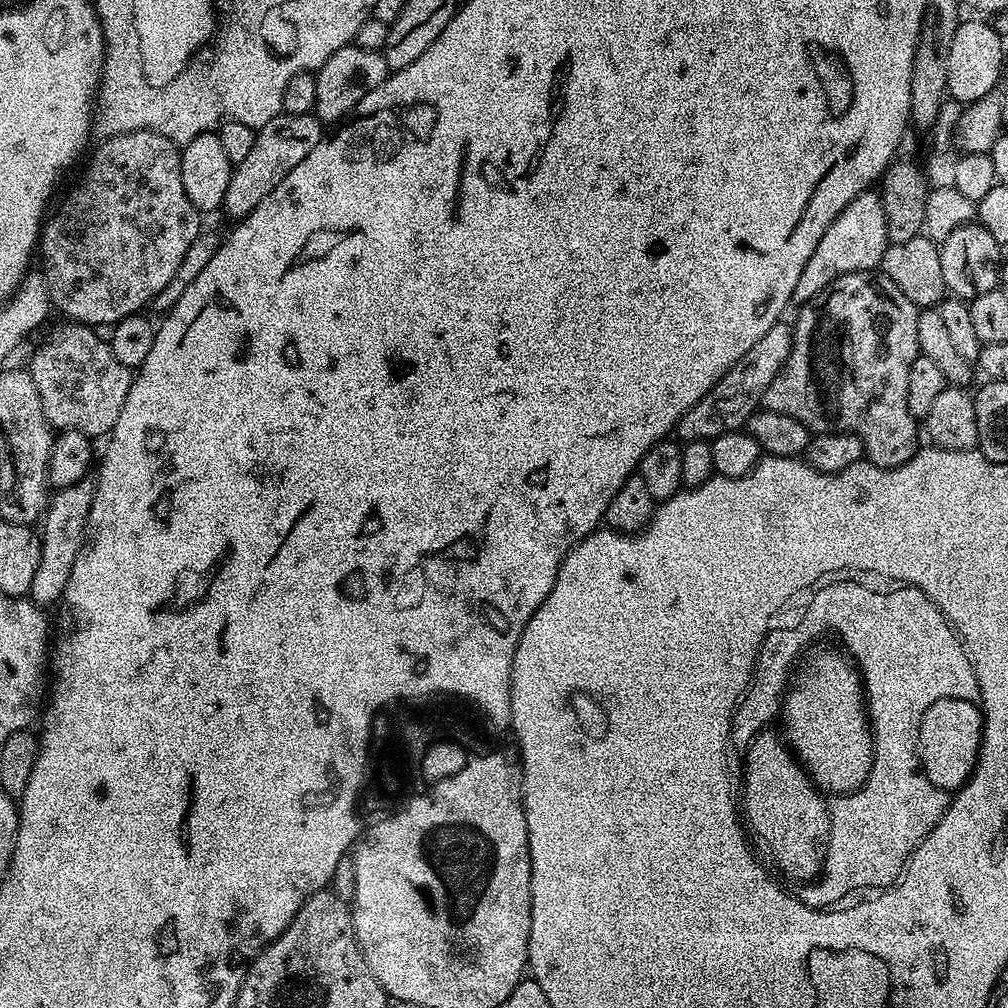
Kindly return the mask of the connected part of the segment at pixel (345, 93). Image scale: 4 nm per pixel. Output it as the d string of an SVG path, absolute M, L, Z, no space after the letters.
M353 42L342 50L334 50L334 54L326 58L326 62L316 69L314 75L318 86L314 115L321 125L332 126L352 113L358 102L362 102L362 98L370 94L370 90L382 86L385 78L390 75L390 69L383 51L362 49Z

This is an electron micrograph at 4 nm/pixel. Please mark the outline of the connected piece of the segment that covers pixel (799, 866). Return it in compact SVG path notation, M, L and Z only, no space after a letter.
M760 730L751 737L752 745L748 748L748 753L744 756L744 804L742 800L742 812L746 817L746 824L749 829L750 827L756 831L756 836L765 844L766 847L772 851L772 856L776 859L776 864L789 876L790 879L796 880L795 882L811 882L816 879L820 874L820 869L824 862L824 846L828 843L828 804L826 803L825 797L822 795L815 784L813 784L811 777L808 776L798 763L795 755L790 751L789 745L782 742L781 737L775 736L774 733L768 732L770 730Z

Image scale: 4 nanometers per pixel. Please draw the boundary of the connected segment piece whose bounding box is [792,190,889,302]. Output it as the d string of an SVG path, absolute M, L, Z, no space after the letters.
M869 190L858 194L823 232L814 254L810 254L810 262L806 262L802 275L798 277L798 286L794 286L793 301L811 301L812 297L825 292L834 281L846 274L879 269L882 254L888 249L888 245L886 214L879 191Z

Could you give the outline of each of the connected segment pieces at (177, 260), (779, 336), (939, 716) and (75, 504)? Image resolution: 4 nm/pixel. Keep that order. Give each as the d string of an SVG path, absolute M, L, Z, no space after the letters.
M124 132L121 136L109 136L96 148L96 153L92 156L92 161L88 164L88 169L84 172L84 177L73 186L68 192L68 197L60 204L60 209L56 213L45 219L40 234L38 245L38 256L44 259L44 269L42 275L44 284L48 287L48 298L52 302L53 309L62 315L68 316L69 321L77 324L89 326L111 326L127 316L137 315L144 307L147 309L165 286L168 285L178 274L178 266L182 266L182 258L186 258L186 250L196 240L202 231L201 213L186 198L186 186L182 186L182 170L180 169L181 149L173 140L168 140L157 132Z
M784 322L770 326L770 330L766 330L766 334L762 334L762 338L758 338L758 342L754 342L754 346L746 350L746 354L742 354L730 370L726 370L726 374L722 374L720 381L694 406L690 406L686 414L682 414L674 429L675 435L680 435L679 439L684 442L711 442L715 436L743 429L748 419L761 407L770 382L774 382L791 352L792 328Z
M939 699L926 710L919 724L917 755L921 771L931 785L956 792L971 779L983 736L983 711L977 703L964 699Z
M85 478L51 493L48 507L42 516L44 529L39 529L40 561L34 573L30 599L32 603L49 606L63 597L66 582L70 582L70 570L74 570L74 558L78 558L80 545L84 543L84 530L88 527L90 506L96 493L95 483Z

